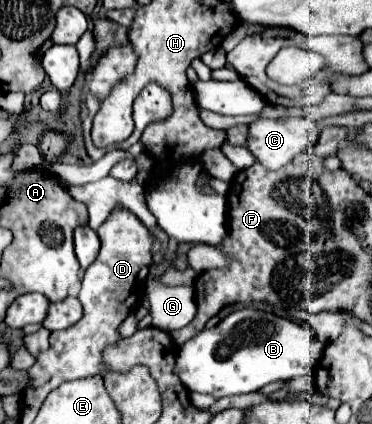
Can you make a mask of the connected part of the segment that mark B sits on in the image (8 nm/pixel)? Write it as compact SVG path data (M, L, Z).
M245 308L231 312L217 326L201 330L179 346L175 374L191 392L209 394L213 398L249 394L261 390L269 382L311 374L323 356L323 348L325 344L305 326L269 312Z

